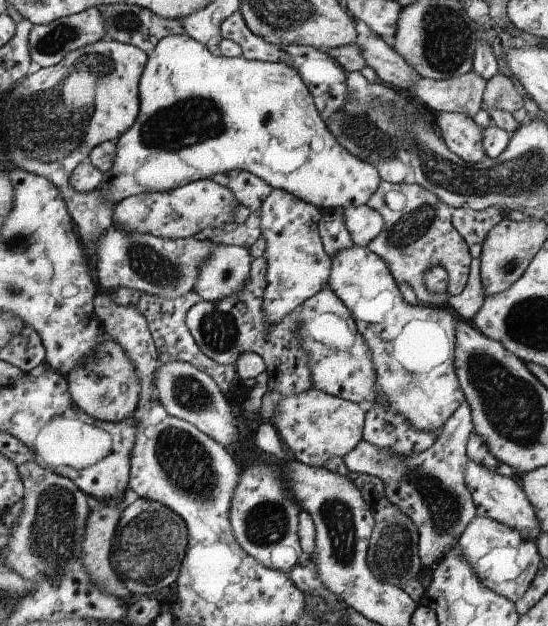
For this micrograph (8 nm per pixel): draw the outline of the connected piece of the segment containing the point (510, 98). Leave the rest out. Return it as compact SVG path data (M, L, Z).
M496 73L491 79L485 81L481 109L487 113L490 109L511 113L522 108L523 98L516 93L514 88L510 79Z

